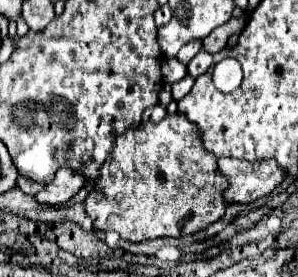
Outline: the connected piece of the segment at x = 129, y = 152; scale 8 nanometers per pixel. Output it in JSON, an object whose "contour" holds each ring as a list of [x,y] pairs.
{"contour":[[[173,114],[159,122],[141,122],[125,136],[117,136],[117,144],[85,200],[85,210],[97,230],[115,230],[131,242],[179,238],[201,232],[223,218],[227,208],[223,190],[227,188],[229,180],[221,176],[217,160],[205,152],[197,126],[181,114]]]}

